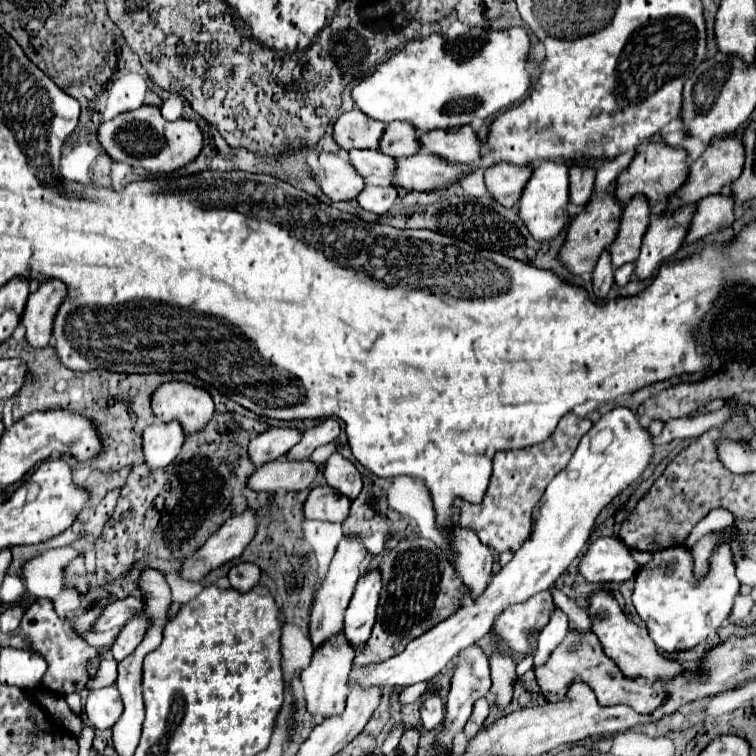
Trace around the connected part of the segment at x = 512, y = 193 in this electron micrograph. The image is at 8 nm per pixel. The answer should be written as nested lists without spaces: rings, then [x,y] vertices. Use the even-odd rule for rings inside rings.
[[[494,165],[484,171],[484,183],[488,189],[488,195],[504,205],[504,207],[514,207],[518,203],[522,185],[530,179],[532,169],[516,169],[516,165]]]

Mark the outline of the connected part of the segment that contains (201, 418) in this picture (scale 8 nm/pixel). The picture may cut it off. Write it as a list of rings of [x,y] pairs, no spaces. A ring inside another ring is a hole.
[[[170,381],[158,387],[152,401],[152,413],[164,421],[178,421],[184,435],[192,435],[206,427],[214,415],[214,403],[208,391],[198,389],[190,383]]]

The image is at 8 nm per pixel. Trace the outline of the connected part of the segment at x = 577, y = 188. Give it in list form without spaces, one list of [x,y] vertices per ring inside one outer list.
[[[572,167],[570,169],[570,203],[586,205],[594,187],[594,169],[588,167]]]

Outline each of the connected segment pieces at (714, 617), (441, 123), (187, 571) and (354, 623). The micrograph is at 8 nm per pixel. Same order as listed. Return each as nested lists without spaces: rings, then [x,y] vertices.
[[[666,549],[656,551],[654,559],[640,567],[632,603],[656,647],[666,653],[676,653],[696,647],[722,627],[732,611],[738,589],[740,583],[734,573],[734,563],[730,561],[730,549],[718,549],[718,553],[714,553],[714,565],[710,565],[710,573],[702,577],[702,581],[692,573],[688,549]]]
[[[472,27],[454,41],[434,33],[410,41],[400,53],[362,77],[350,95],[364,115],[382,123],[408,121],[416,133],[460,127],[466,125],[466,103],[470,101],[476,103],[472,115],[486,119],[528,95],[528,49],[530,41],[522,27],[504,31]]]
[[[252,509],[230,517],[216,533],[210,535],[210,539],[202,545],[202,549],[198,549],[198,553],[184,561],[182,579],[200,581],[210,569],[240,557],[240,553],[252,541],[256,527],[256,513]]]
[[[378,569],[368,571],[360,577],[354,597],[346,609],[344,619],[344,637],[350,645],[356,649],[362,649],[364,643],[370,637],[372,625],[376,621],[376,605],[378,605],[378,593],[380,593],[382,581],[378,577]]]

